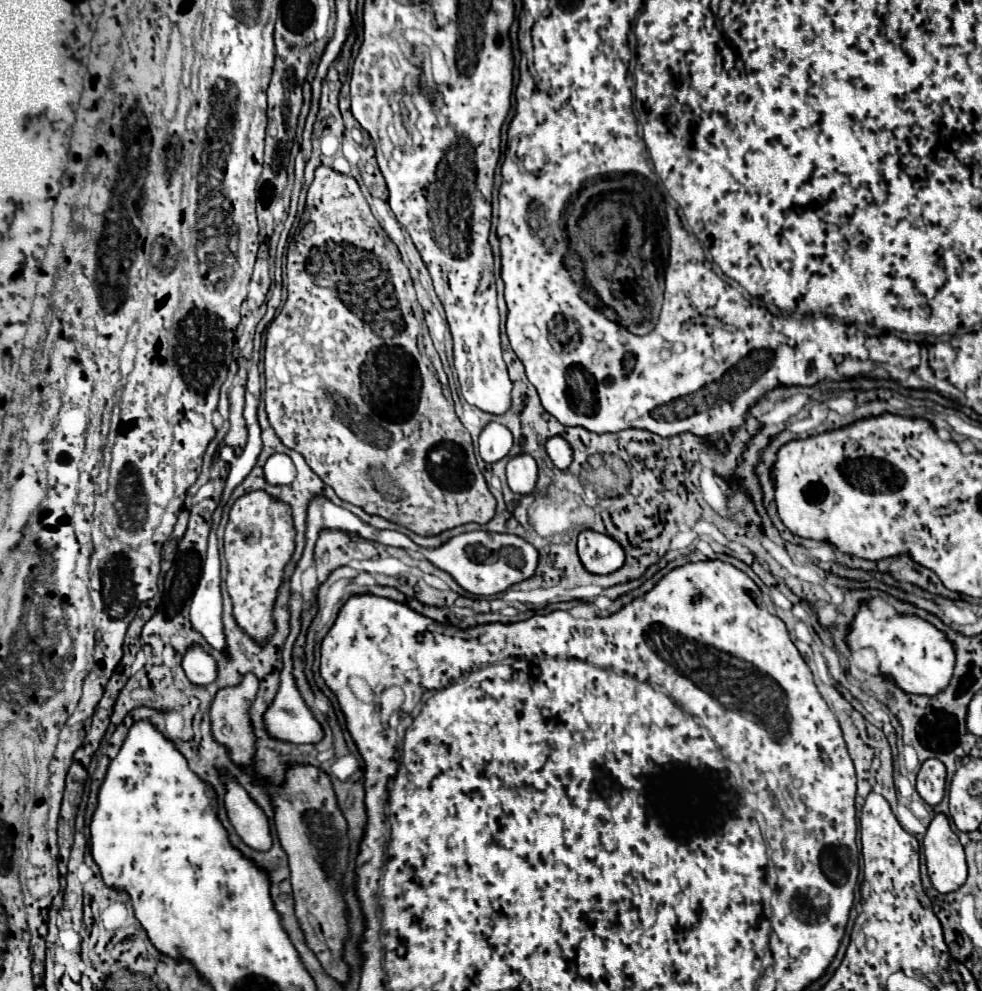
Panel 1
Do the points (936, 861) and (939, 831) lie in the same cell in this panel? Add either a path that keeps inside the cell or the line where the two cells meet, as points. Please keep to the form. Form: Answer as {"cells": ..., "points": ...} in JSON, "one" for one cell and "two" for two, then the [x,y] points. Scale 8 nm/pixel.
{"cells":"one","points":[[941,846]]}

